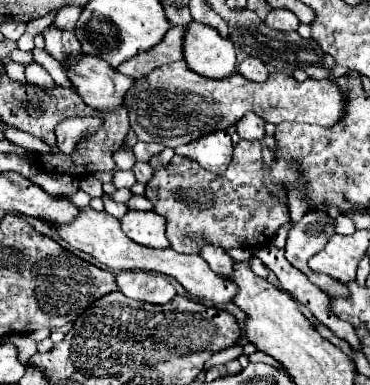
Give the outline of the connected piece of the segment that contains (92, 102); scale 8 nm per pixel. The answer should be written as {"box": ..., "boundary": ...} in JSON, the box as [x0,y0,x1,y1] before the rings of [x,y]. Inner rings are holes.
{"box":[65,53,135,113],"boundary":[[[85,53],[73,59],[65,69],[83,101],[93,109],[107,113],[123,107],[125,93],[135,83],[133,77],[119,73],[101,61],[101,57],[87,57]]]}

